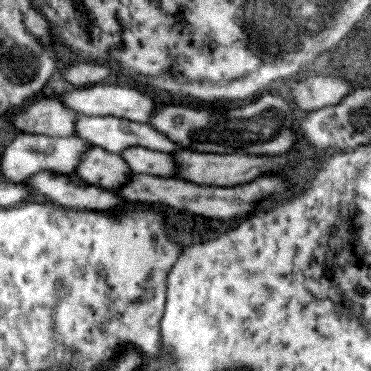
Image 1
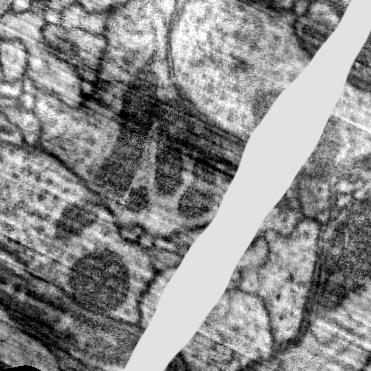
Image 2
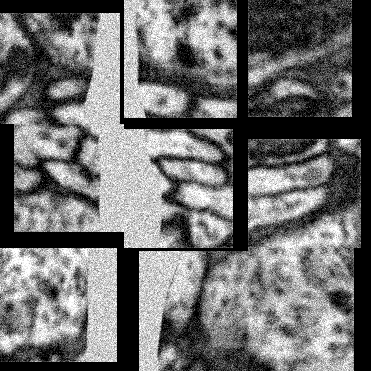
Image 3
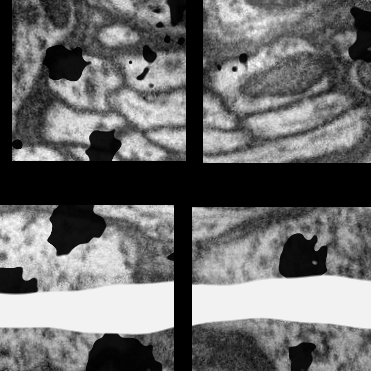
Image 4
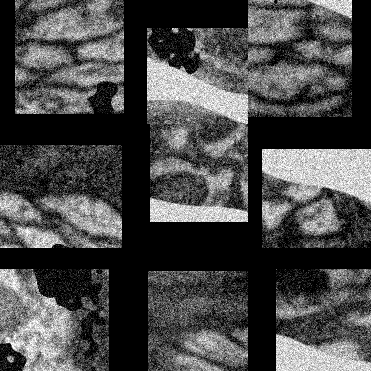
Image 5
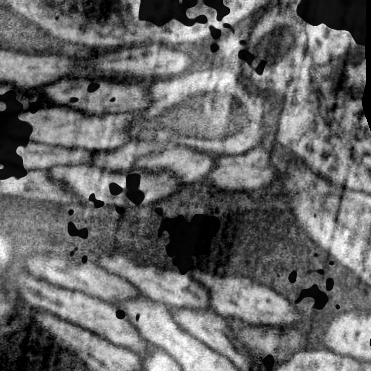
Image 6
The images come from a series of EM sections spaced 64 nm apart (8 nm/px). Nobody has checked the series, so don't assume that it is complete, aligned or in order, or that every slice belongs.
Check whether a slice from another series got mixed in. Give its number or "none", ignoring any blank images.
2

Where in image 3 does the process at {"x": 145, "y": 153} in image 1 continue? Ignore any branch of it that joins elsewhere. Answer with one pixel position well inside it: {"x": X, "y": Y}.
{"x": 177, "y": 169}

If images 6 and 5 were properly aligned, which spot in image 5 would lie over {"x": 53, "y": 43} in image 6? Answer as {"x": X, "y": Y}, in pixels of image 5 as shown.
{"x": 241, "y": 84}

